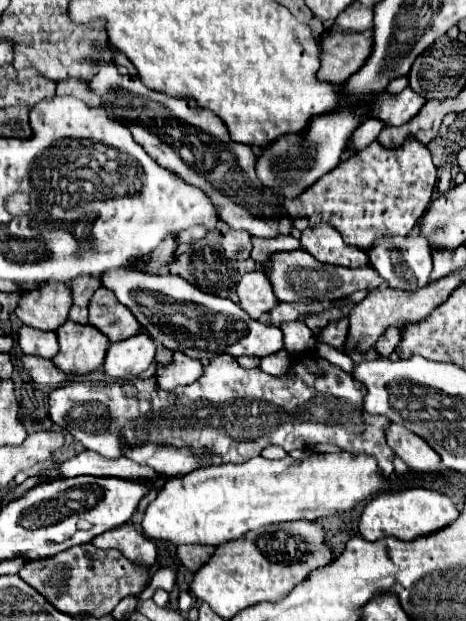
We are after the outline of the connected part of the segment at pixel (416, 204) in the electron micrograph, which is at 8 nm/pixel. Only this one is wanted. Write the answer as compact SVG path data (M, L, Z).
M414 136L398 148L384 148L380 142L372 142L350 160L338 164L320 184L308 188L304 196L284 200L284 206L308 218L310 228L330 224L340 232L346 244L368 252L380 238L408 236L412 232L432 202L436 180L438 170L432 162L432 154L428 146Z

